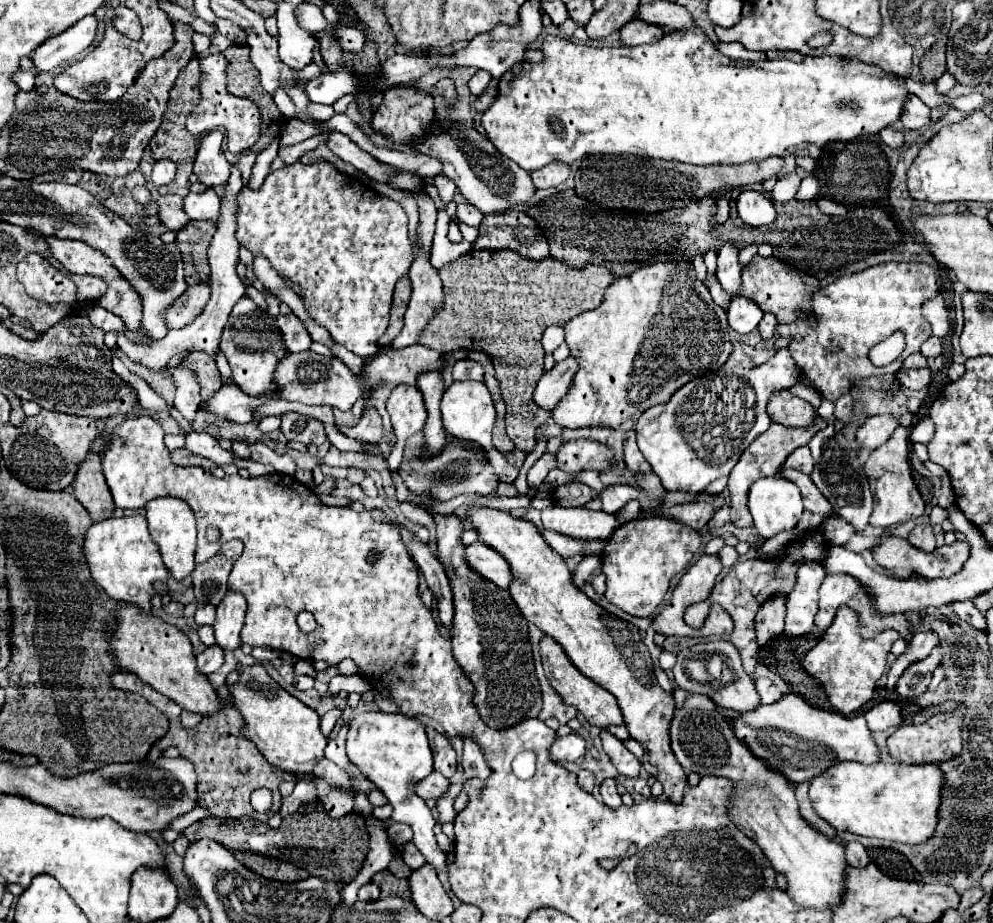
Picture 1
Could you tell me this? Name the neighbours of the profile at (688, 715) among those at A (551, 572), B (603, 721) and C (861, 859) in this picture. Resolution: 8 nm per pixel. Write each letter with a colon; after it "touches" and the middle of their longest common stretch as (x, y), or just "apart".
A: touches (670, 745)
B: apart
C: touches (844, 855)

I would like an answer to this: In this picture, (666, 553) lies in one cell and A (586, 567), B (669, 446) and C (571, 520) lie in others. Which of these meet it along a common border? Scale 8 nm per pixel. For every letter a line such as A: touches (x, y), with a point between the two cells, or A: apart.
A: touches (601, 562)
B: apart
C: touches (613, 531)

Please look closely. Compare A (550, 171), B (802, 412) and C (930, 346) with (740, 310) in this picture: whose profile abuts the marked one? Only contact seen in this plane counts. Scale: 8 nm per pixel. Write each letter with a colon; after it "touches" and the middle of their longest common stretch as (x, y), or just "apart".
A: apart
B: apart
C: apart

